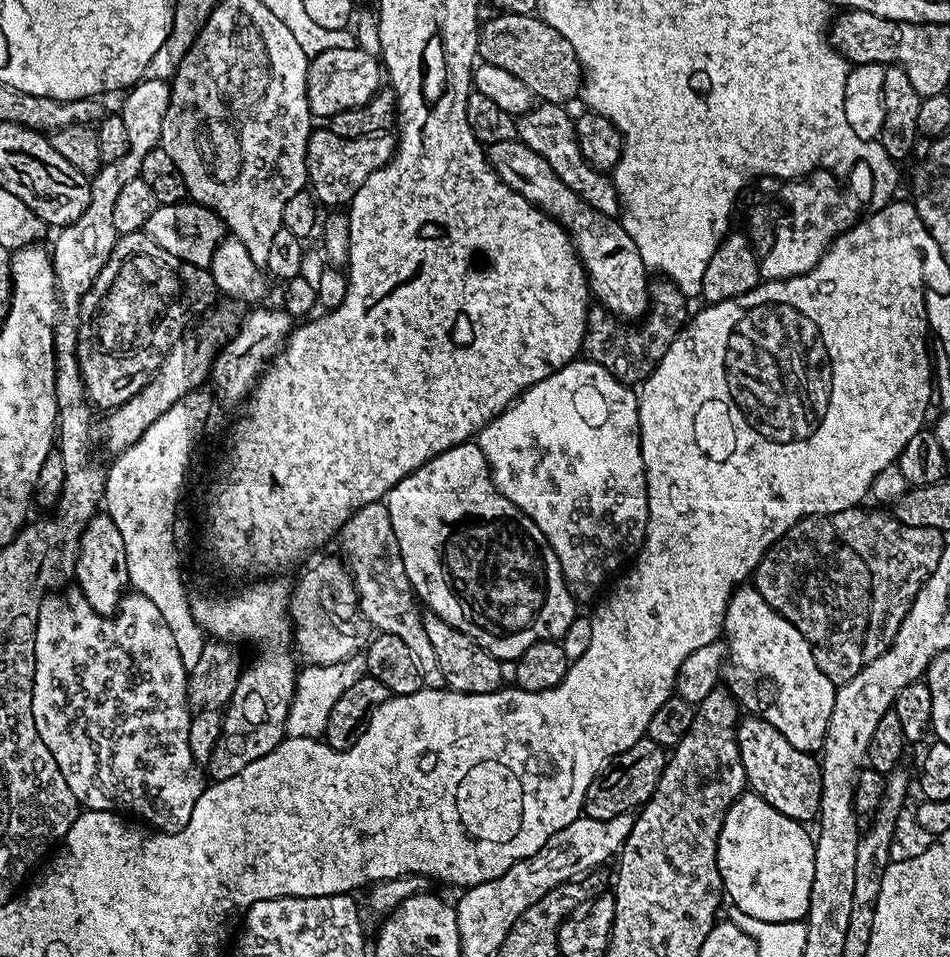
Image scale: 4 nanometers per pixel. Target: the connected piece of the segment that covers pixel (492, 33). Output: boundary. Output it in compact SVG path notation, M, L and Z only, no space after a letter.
M501 11L500 16L493 20L485 19L480 26L480 51L479 59L490 66L498 66L499 69L506 70L509 74L514 74L523 85L532 91L533 97L550 104L567 105L567 100L577 99L578 93L582 88L582 73L580 63L576 57L574 46L554 30L545 20L540 19L539 15L527 12L506 12Z

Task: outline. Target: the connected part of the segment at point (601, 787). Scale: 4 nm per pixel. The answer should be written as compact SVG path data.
M647 738L634 742L634 746L613 756L594 778L594 782L590 782L590 790L586 790L584 799L583 815L605 820L618 818L618 814L635 813L643 808L654 794L668 764L668 758L669 753L658 742Z

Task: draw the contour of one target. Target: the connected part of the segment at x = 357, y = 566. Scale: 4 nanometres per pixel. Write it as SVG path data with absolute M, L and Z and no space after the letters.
M377 502L359 508L346 521L338 536L344 539L342 556L356 587L356 598L360 601L360 613L364 619L377 633L394 634L394 638L406 642L406 650L410 650L410 658L414 658L414 666L418 666L427 687L445 687L444 675L434 658L434 646L430 646L430 638L426 638L424 616L412 584L406 578L406 566L398 550L398 538L394 538L394 526L390 526L387 503Z

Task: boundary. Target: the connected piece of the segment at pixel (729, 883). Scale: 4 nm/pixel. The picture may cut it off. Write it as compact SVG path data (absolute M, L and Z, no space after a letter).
M751 790L745 791L728 808L722 822L716 861L724 883L723 895L732 899L732 904L740 911L738 913L741 917L768 923L794 923L807 917L810 890L814 886L816 845L813 833L808 833L804 828L807 827L801 821L792 820L786 814L774 810L774 806L770 806Z

